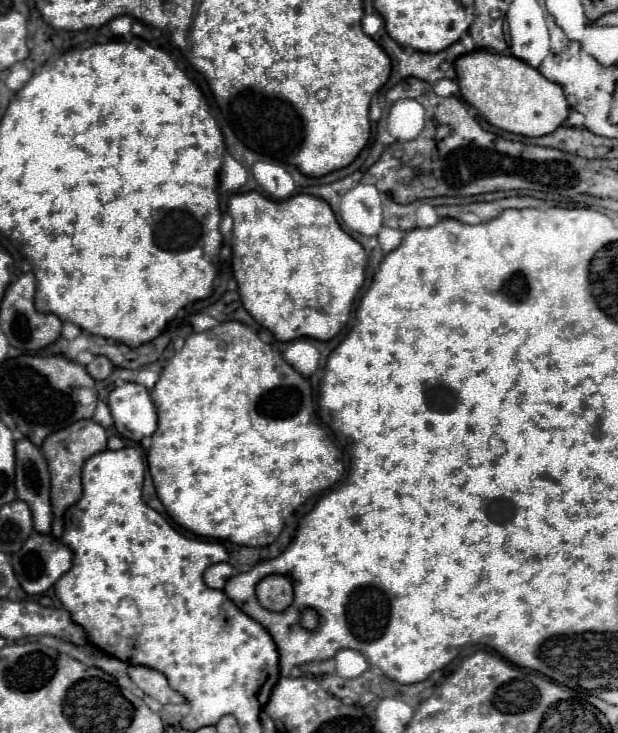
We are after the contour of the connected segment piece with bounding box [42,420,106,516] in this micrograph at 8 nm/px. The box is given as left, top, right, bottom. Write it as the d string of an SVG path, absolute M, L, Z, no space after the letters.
M78 420L54 434L50 434L42 444L42 454L48 460L50 478L52 478L52 508L54 516L62 516L72 504L78 502L82 494L80 470L86 458L106 450L106 430L94 420Z

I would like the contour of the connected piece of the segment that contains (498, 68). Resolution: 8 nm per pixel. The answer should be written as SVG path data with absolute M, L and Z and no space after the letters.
M474 50L462 54L454 62L454 68L462 98L496 128L522 136L544 136L568 120L570 106L562 88L518 58L500 56L498 52L488 50Z

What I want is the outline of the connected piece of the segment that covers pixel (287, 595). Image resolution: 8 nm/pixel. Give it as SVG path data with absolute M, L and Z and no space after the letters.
M270 574L258 582L258 598L270 610L286 610L292 604L292 584L286 576Z

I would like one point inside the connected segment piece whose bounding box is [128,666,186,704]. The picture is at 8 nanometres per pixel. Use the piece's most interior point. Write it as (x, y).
(152, 682)

